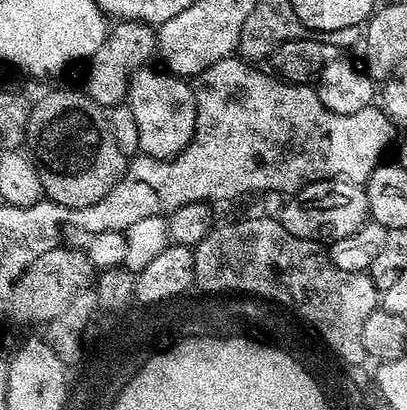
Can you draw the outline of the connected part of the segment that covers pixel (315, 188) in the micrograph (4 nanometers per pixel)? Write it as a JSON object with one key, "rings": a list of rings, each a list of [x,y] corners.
{"rings":[[[335,180],[310,182],[300,190],[295,191],[285,202],[288,203],[281,208],[280,214],[278,213],[278,221],[286,228],[286,232],[294,232],[294,236],[302,236],[311,242],[329,244],[341,240],[342,237],[355,234],[370,221],[367,189],[354,182],[338,182]]]}

